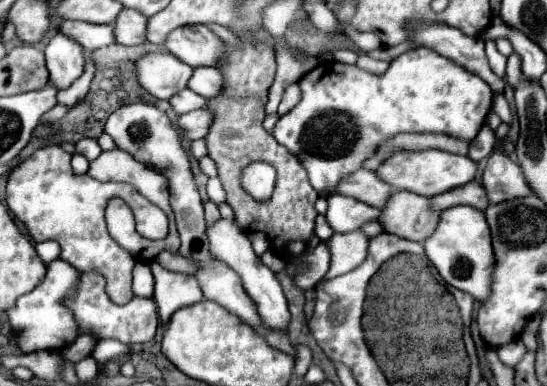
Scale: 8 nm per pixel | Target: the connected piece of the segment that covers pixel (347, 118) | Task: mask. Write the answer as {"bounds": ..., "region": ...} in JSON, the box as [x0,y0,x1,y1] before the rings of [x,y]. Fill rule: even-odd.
{"bounds":[274,47,492,197],"region":[[[426,47],[402,53],[382,75],[372,75],[356,65],[324,61],[316,69],[308,71],[298,81],[298,85],[302,91],[300,103],[278,119],[274,137],[294,157],[300,159],[310,175],[312,187],[322,197],[328,197],[328,193],[340,183],[342,177],[358,171],[362,167],[362,161],[374,153],[378,143],[400,131],[436,131],[472,141],[478,129],[484,125],[484,117],[488,115],[492,105],[492,91],[488,83]]]}

